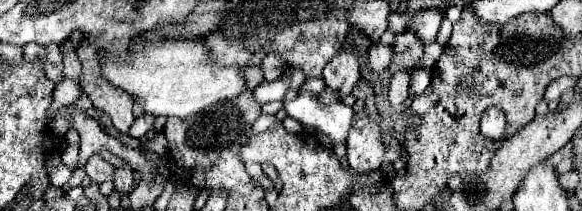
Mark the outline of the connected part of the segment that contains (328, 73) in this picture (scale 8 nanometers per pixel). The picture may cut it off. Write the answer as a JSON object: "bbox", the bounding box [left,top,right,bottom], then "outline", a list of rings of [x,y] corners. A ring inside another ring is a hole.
{"bbox":[323,48,360,99],"outline":[[[343,48],[323,69],[323,81],[329,89],[339,91],[339,97],[345,99],[351,95],[351,89],[360,80],[358,57],[350,48]]]}

